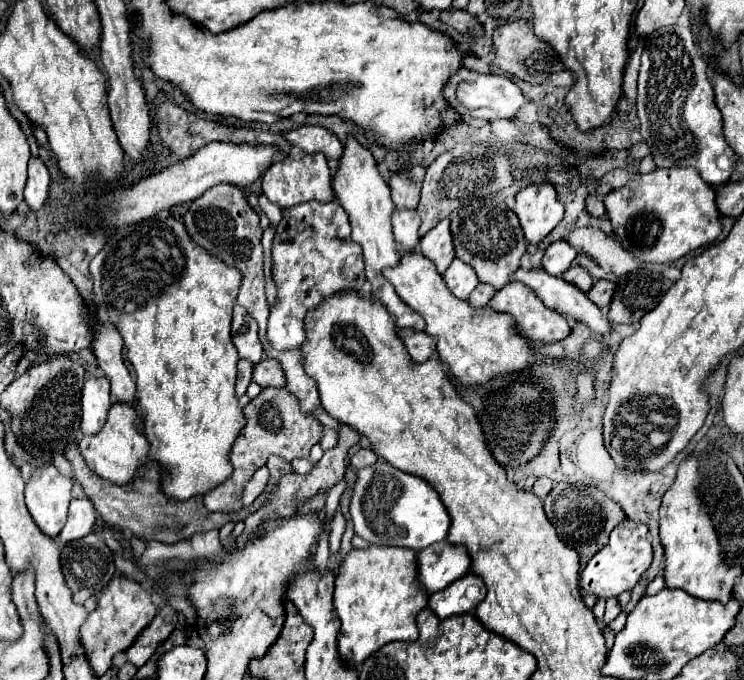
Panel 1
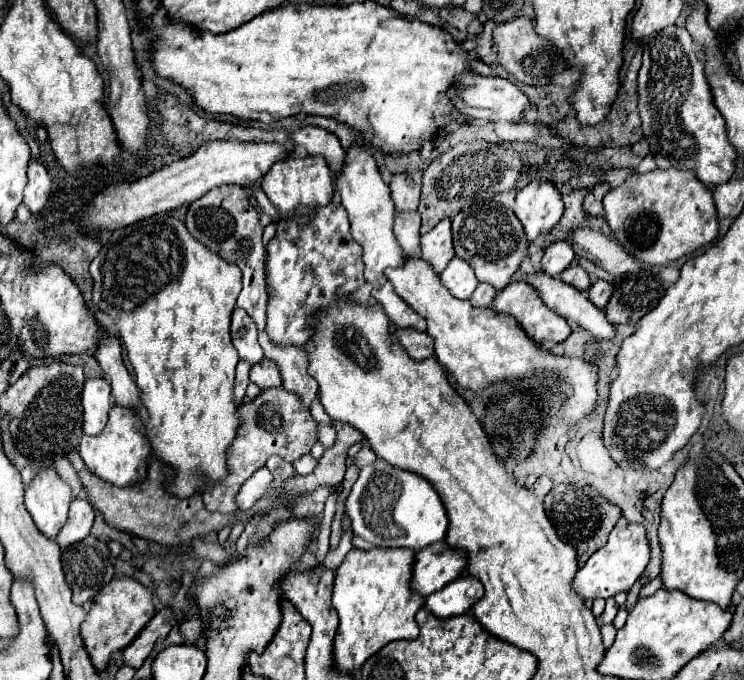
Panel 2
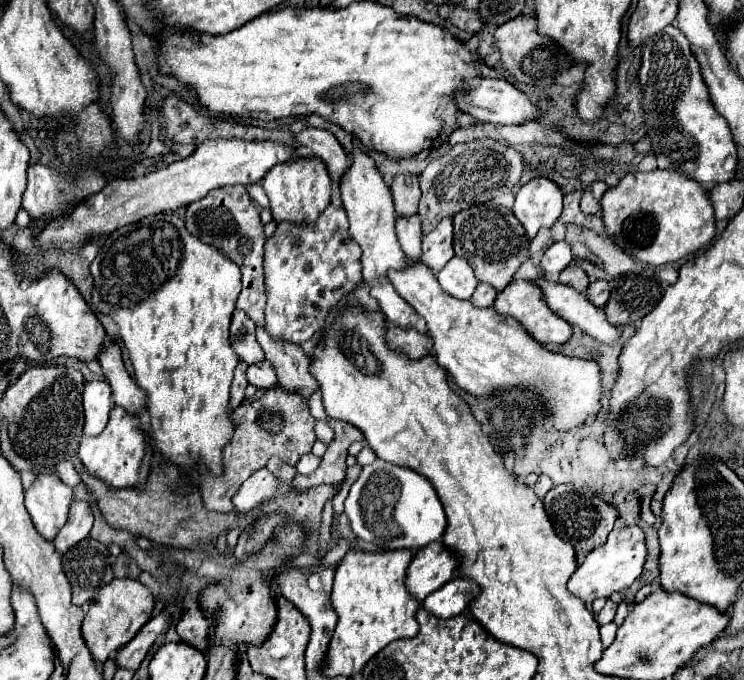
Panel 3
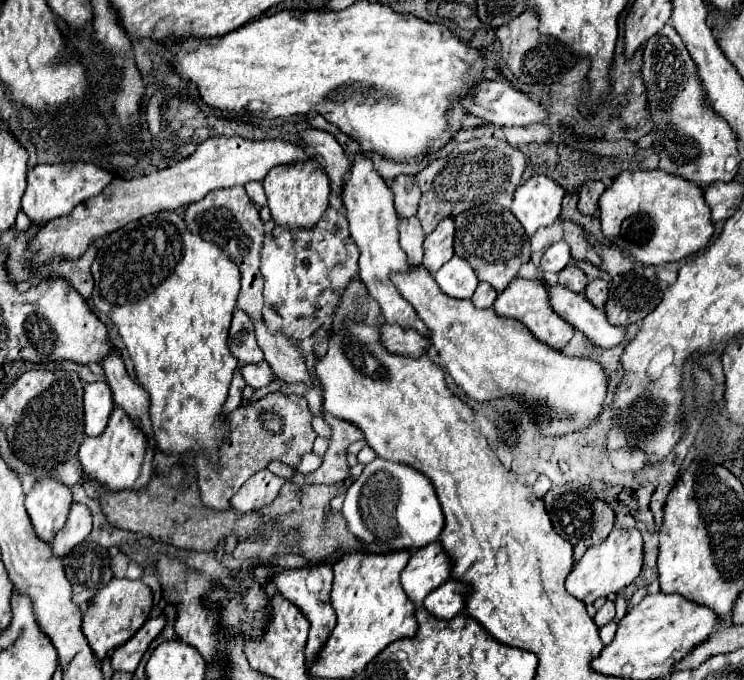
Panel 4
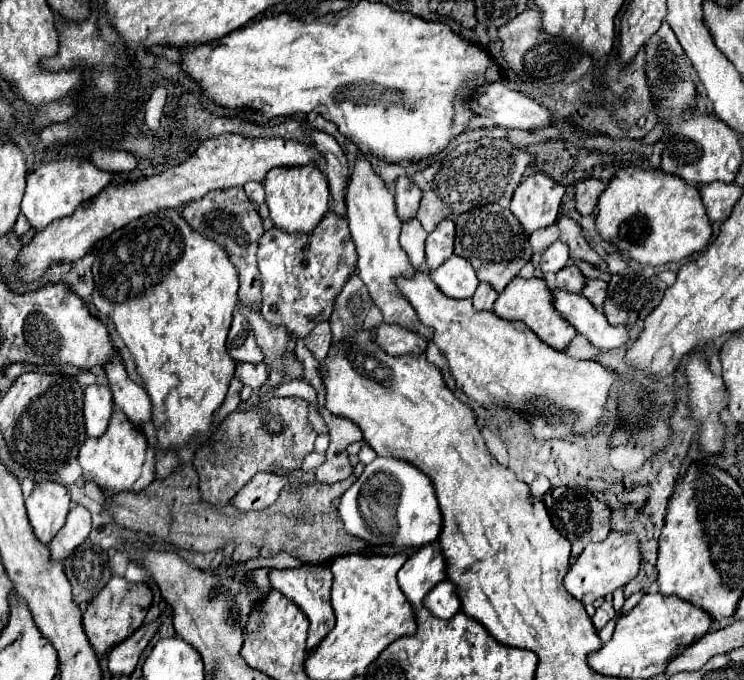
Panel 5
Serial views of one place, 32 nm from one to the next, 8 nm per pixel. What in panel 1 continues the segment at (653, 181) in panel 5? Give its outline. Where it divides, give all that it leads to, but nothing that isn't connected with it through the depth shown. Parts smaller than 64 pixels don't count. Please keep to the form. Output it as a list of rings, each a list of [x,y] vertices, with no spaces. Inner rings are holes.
[[[658,168],[650,174],[634,174],[626,182],[626,186],[612,190],[604,198],[604,204],[618,242],[642,262],[676,262],[678,258],[694,252],[696,248],[714,242],[722,232],[720,210],[716,208],[716,190],[706,184],[694,168]]]

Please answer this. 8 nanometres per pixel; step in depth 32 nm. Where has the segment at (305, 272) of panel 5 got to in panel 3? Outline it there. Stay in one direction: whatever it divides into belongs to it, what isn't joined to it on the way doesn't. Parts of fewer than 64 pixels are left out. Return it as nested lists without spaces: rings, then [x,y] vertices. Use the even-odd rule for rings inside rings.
[[[328,204],[314,224],[288,224],[280,222],[274,236],[266,240],[264,246],[264,276],[266,276],[266,332],[272,338],[282,338],[284,342],[302,344],[312,338],[328,320],[332,308],[348,296],[356,286],[362,286],[360,268],[360,246],[348,234],[348,218],[344,208]]]

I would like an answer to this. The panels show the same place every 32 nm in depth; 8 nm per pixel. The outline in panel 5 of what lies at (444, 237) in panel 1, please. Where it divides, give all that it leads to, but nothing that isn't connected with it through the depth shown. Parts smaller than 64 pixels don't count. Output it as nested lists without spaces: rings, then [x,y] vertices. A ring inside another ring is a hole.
[[[442,220],[426,238],[426,268],[432,272],[454,252],[454,222]]]

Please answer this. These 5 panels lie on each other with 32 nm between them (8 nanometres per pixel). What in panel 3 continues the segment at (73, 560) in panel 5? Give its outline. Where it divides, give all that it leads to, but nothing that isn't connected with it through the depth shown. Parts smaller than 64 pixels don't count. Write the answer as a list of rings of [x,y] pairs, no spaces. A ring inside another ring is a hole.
[[[92,538],[82,540],[62,554],[62,566],[72,586],[74,604],[78,606],[90,602],[96,592],[114,578],[108,548]]]

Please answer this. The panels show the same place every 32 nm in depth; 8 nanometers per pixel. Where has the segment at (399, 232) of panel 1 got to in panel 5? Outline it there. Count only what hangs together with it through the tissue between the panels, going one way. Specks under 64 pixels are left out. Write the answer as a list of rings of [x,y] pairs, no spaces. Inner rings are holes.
[[[418,218],[402,222],[400,244],[416,270],[424,264],[424,242],[426,242],[426,232],[424,232],[422,224],[418,222]]]

